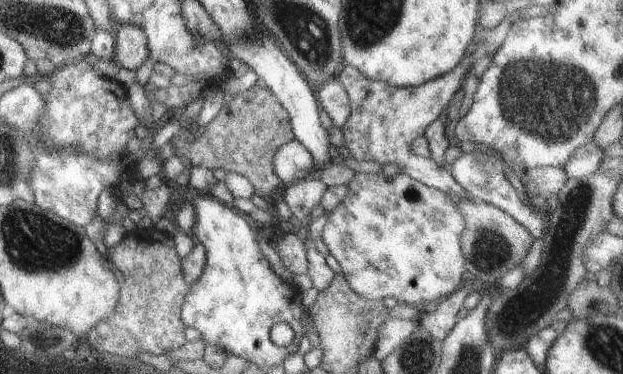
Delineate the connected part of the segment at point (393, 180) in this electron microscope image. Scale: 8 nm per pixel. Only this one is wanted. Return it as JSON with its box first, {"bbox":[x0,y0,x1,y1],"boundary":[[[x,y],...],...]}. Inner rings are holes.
{"bbox":[322,171,467,308],"boundary":[[[382,171],[377,174],[357,172],[347,186],[344,200],[328,214],[322,238],[354,292],[370,300],[395,297],[401,305],[422,308],[461,287],[467,275],[461,243],[466,221],[448,194],[414,180],[405,172],[387,178]]]}

